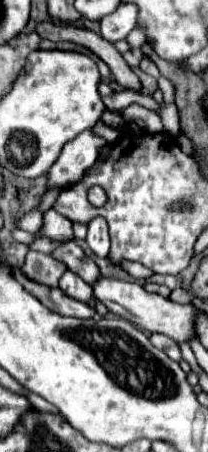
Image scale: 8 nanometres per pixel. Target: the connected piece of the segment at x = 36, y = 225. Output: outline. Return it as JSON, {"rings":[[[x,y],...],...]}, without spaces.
{"rings":[[[29,213],[29,217],[25,217],[25,221],[21,221],[21,229],[31,231],[31,233],[39,233],[43,227],[43,213]]]}

